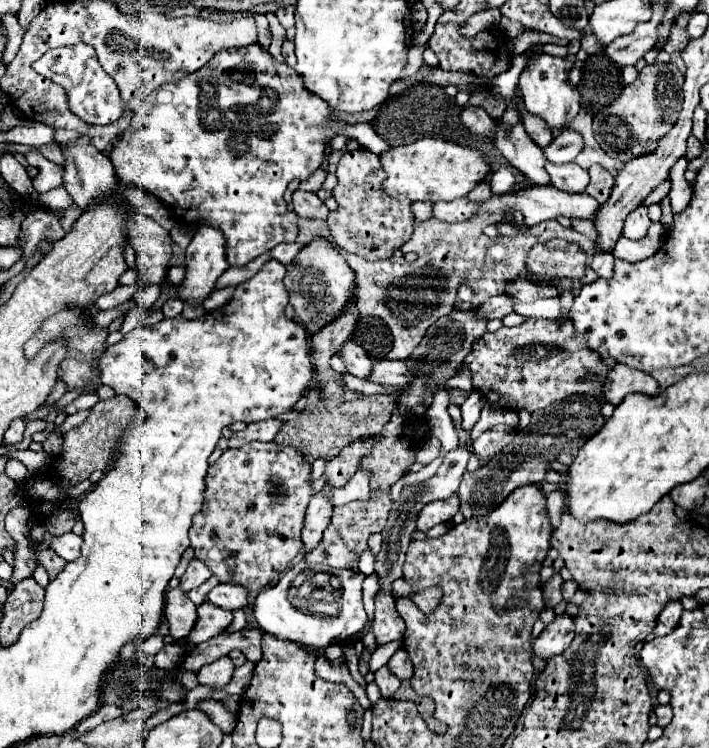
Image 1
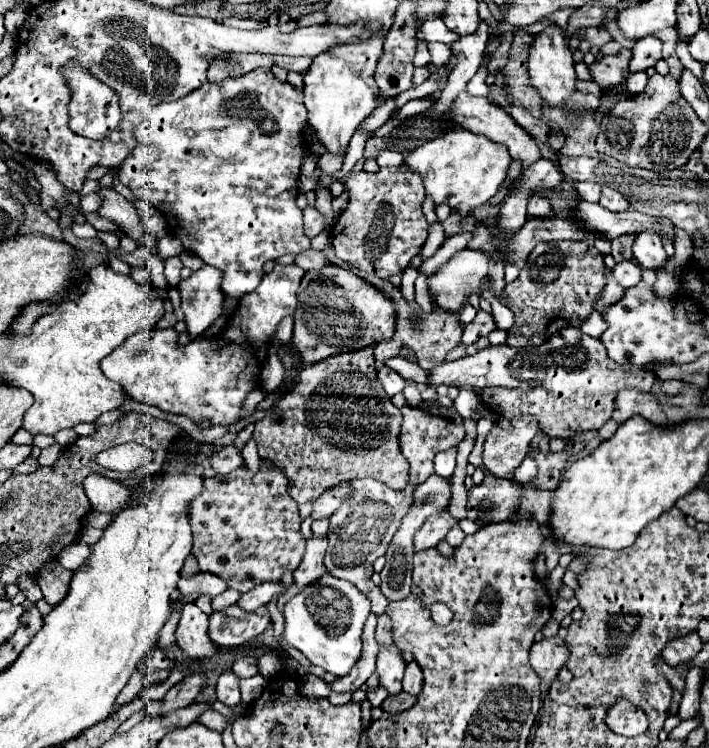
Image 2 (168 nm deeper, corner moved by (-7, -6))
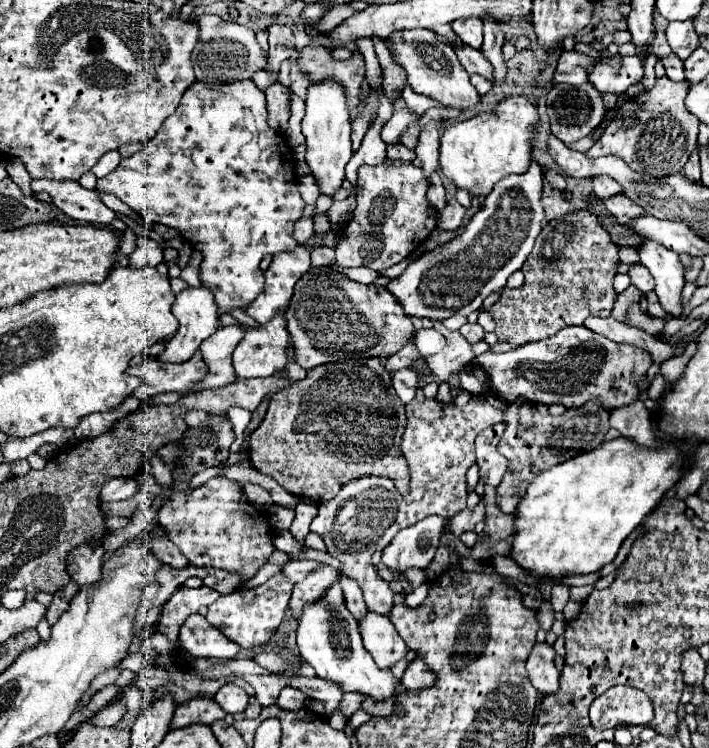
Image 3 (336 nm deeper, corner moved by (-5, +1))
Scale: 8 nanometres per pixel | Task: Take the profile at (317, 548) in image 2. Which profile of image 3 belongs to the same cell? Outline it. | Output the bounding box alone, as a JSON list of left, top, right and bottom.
[289,564,339,618]

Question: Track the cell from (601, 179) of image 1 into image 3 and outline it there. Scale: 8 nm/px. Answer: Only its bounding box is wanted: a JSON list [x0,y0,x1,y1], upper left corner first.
[603,194,645,225]

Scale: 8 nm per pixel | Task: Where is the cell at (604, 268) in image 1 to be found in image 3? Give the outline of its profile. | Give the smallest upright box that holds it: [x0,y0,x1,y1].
[629,264,655,294]

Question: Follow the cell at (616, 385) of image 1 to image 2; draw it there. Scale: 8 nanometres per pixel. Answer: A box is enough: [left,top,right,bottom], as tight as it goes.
[613,389,667,427]

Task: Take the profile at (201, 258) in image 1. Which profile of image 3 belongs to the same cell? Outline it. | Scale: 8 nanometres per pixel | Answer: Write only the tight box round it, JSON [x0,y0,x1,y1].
[159,286,219,362]

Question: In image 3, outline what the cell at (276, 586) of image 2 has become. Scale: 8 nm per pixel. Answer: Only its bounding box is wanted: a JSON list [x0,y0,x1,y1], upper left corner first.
[281,560,319,582]

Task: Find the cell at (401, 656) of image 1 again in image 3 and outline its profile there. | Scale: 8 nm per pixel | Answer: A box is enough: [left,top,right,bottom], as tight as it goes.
[401,658,435,690]

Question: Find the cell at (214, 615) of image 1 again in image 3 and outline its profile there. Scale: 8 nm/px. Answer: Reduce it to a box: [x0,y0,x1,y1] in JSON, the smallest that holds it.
[205,574,293,648]

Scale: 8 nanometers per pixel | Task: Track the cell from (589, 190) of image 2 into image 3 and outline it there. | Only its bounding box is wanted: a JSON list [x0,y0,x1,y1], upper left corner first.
[591,176,623,198]

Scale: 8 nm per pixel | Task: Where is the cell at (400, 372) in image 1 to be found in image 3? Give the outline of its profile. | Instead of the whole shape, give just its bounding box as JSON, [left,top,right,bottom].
[471,326,653,408]

